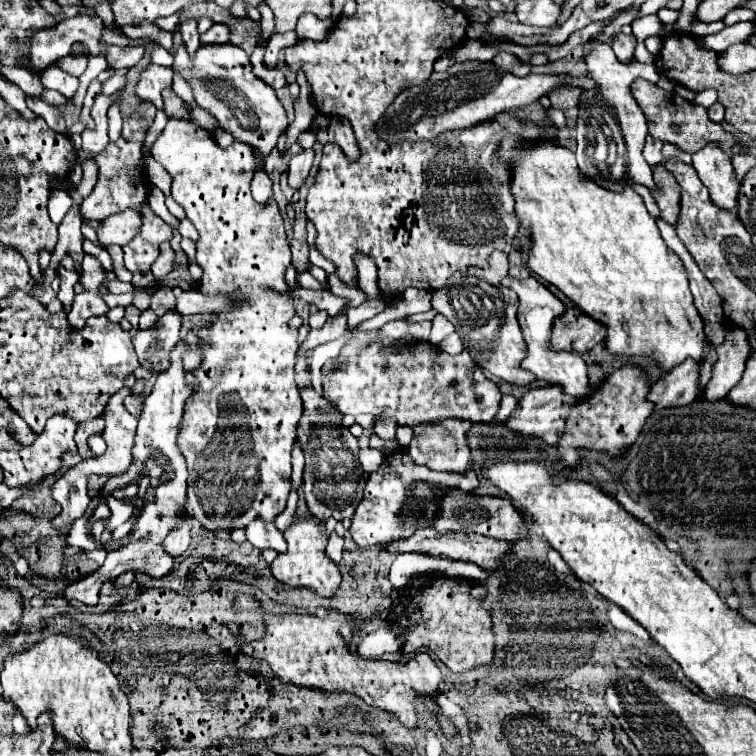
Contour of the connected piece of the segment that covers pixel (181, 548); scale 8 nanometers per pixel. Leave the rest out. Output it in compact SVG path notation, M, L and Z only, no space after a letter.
M185 513L185 515L181 515L181 519L179 519L179 529L175 529L171 535L167 535L167 539L163 541L163 549L165 549L165 553L167 555L171 555L171 557L181 557L181 555L185 555L185 551L189 549L191 543L190 536L191 529L191 517Z

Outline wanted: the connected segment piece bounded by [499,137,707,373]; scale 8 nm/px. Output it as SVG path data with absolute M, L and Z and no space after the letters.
M507 137L507 139L503 139L499 153L501 153L501 157L505 157L507 161L511 161L515 165L513 167L513 179L511 179L511 191L515 195L515 209L517 209L519 221L523 225L529 225L531 239L533 239L533 247L531 247L531 253L529 253L529 269L533 273L537 273L541 279L545 279L547 283L555 285L587 317L591 317L593 321L599 321L607 327L607 335L605 335L607 353L613 359L615 357L651 357L665 373L671 371L673 367L677 367L687 357L691 357L695 361L701 361L705 345L707 345L707 337L705 337L705 331L703 331L703 319L701 319L701 315L699 315L699 311L693 303L693 295L689 291L689 281L687 281L685 267L683 267L681 259L665 245L663 237L659 235L655 219L645 209L643 199L633 189L627 189L623 193L611 193L611 191L595 185L591 179L587 179L579 173L579 167L575 163L573 153L565 147L559 147L557 143L551 143L551 141L541 141L541 143L535 143L535 145L527 145L527 143L521 143L519 137Z

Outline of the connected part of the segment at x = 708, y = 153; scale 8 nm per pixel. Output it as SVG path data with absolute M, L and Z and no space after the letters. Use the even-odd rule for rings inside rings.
M707 145L703 151L693 153L693 167L701 183L709 189L709 199L715 207L735 211L739 183L735 181L733 165L723 157L717 145Z

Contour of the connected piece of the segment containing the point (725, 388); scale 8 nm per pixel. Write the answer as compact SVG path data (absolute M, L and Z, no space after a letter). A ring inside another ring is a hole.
M727 327L727 341L717 349L719 361L713 367L713 375L707 383L703 399L709 403L723 401L731 387L737 385L745 371L745 361L749 357L747 333L737 327Z

